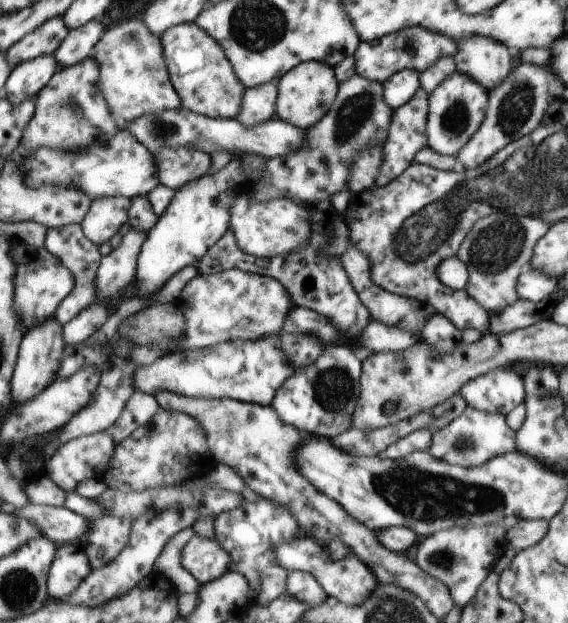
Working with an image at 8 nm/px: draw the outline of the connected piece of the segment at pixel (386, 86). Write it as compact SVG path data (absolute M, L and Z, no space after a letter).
M404 69L395 72L383 85L383 100L394 112L399 106L406 104L419 87L419 72L412 69Z

